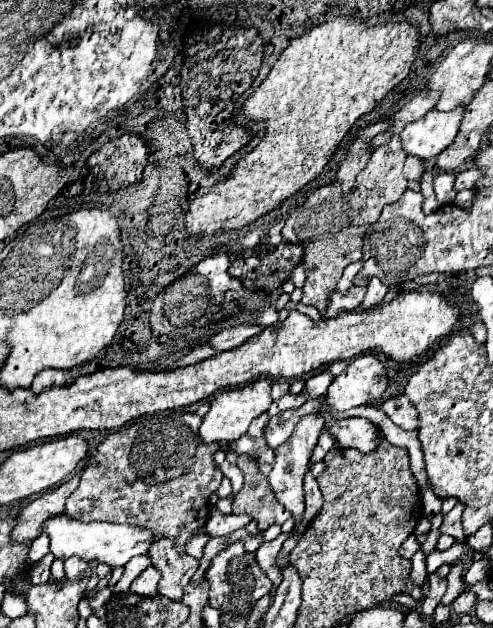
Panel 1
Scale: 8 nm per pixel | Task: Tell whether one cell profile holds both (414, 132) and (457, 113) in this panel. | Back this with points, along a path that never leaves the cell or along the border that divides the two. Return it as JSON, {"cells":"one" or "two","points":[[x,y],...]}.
{"cells":"one","points":[[428,136]]}

